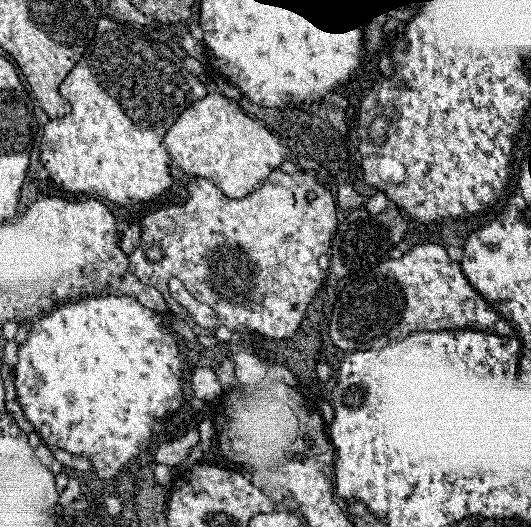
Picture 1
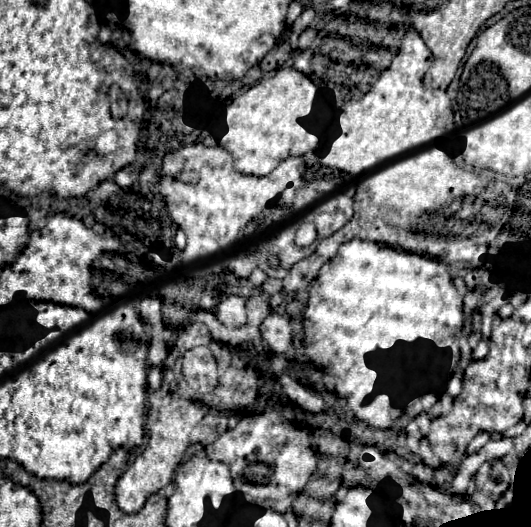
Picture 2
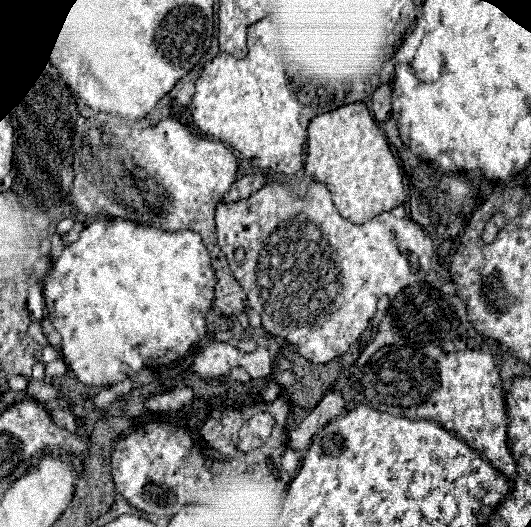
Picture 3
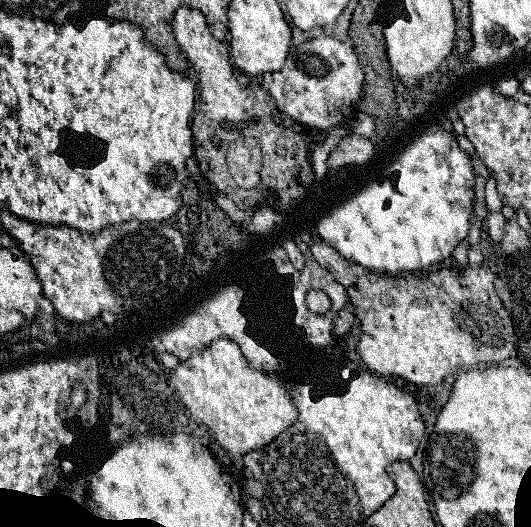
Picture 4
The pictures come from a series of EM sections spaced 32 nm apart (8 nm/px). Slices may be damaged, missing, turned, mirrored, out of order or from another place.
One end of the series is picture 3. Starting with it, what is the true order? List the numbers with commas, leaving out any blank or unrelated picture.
3, 2, 1, 4

